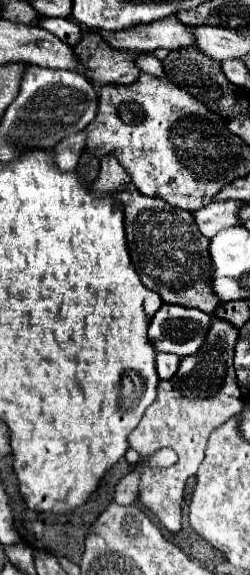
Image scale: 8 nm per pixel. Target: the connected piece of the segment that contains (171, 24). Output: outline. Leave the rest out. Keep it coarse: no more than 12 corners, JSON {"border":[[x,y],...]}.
{"border":[[177,16],[149,26],[99,30],[121,50],[153,52],[197,46]]}

